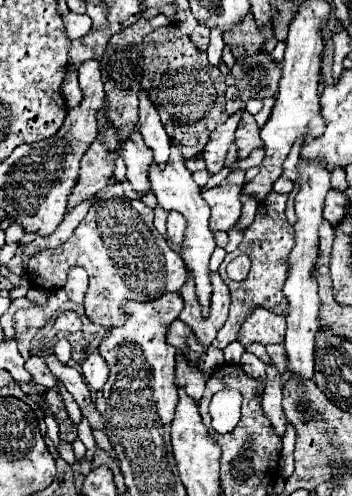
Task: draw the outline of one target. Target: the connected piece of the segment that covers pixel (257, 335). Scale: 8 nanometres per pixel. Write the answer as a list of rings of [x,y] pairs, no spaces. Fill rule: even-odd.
[[[253,308],[251,314],[243,320],[237,340],[247,346],[251,342],[273,344],[283,342],[285,336],[285,316],[277,316],[267,308]]]

